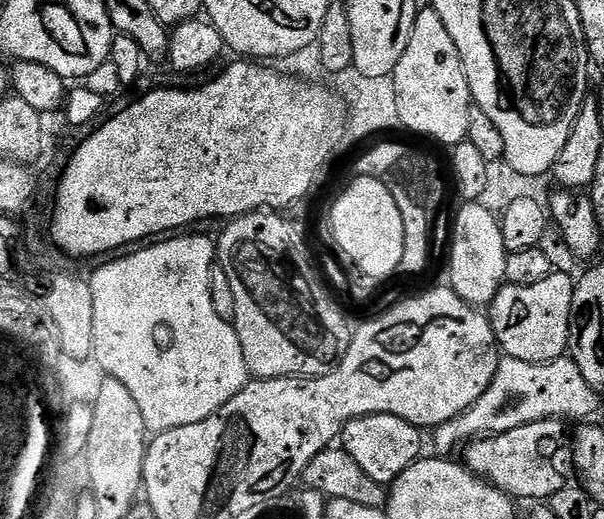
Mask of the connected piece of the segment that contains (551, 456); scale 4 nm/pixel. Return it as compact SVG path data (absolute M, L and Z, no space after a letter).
M556 418L553 420L542 420L525 426L517 426L508 432L502 432L497 436L480 437L470 441L464 448L462 463L476 476L482 476L494 484L496 488L506 492L512 498L523 500L539 500L535 502L547 502L557 490L565 487L563 472L559 469L559 451L563 448L563 439L568 439L569 432L563 429L564 421Z

